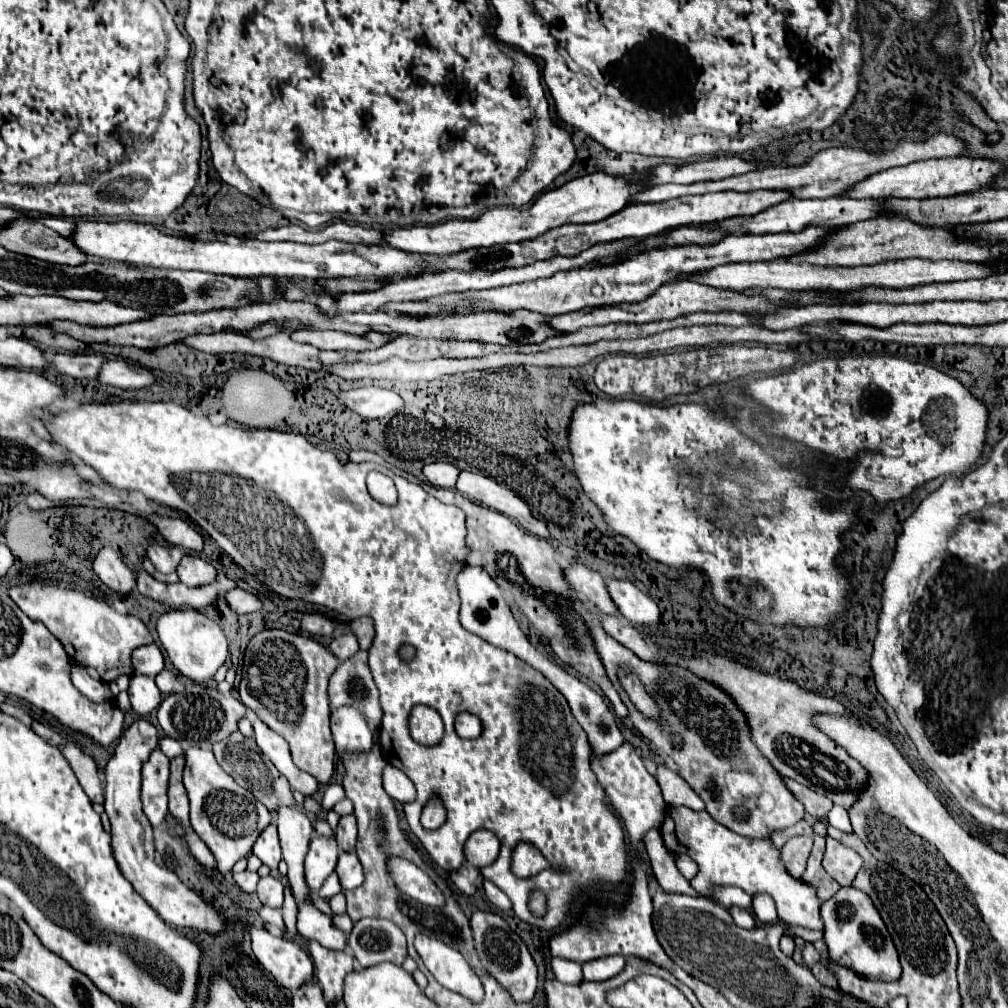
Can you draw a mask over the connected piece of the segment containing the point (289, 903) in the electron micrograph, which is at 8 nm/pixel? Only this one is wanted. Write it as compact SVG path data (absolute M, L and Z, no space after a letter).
M285 883L285 901L283 901L281 911L283 911L283 919L285 919L285 925L287 925L287 931L291 935L295 935L295 931L297 931L295 929L295 921L297 921L297 901L295 901L295 897L291 893L289 883Z

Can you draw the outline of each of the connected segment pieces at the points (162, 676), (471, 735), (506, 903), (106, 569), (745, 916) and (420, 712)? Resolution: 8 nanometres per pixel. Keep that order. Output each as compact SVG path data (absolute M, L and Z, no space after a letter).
M163 669L163 671L155 677L155 683L157 683L157 687L159 687L159 691L161 691L163 695L169 695L169 693L173 691L173 681L175 681L175 675L173 675L171 671L167 671L167 669Z
M461 713L457 717L457 725L455 725L455 731L461 739L477 739L479 733L481 733L481 723L475 719L475 715L469 715L469 713Z
M485 881L483 887L485 887L485 895L487 895L487 899L489 899L497 909L501 909L501 911L509 911L509 909L511 909L511 901L503 895L503 891L501 891L497 885Z
M103 547L97 553L97 557L93 561L93 571L113 591L129 593L135 587L133 571L123 563L121 555L117 551L113 551L111 547Z
M733 907L731 915L733 915L735 923L737 923L741 929L755 929L755 925L757 925L757 923L755 923L755 919L753 919L753 915L751 915L747 909Z
M415 705L409 715L409 731L411 731L411 737L417 739L417 743L433 745L433 743L439 743L443 735L443 723L441 723L441 717L433 713L433 709L425 705Z

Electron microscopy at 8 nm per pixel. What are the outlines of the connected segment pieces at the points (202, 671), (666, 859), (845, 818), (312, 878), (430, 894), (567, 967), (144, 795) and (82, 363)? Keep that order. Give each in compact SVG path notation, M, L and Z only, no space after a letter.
M173 609L157 619L157 635L167 651L169 659L173 661L175 669L179 669L181 675L193 679L193 681L209 681L213 679L215 671L225 663L227 659L227 639L221 631L221 627L211 621L207 615L195 611L195 609Z
M651 829L645 835L643 841L645 841L645 847L647 847L647 855L649 855L653 873L657 877L659 885L663 887L663 891L667 891L667 893L685 893L685 895L691 895L691 897L697 895L697 891L691 889L689 881L675 867L675 855L671 851L667 851L659 829Z
M835 805L835 807L829 811L827 821L829 821L831 827L837 827L837 829L841 829L841 831L851 831L849 815L847 815L847 811L845 811L843 807L837 807L837 805Z
M315 837L309 843L309 851L305 855L305 883L311 891L319 891L325 879L333 873L337 865L337 843L335 839Z
M389 859L389 873L393 875L395 885L409 897L413 897L415 901L423 903L423 905L431 905L431 907L441 907L443 901L443 893L437 889L437 885L413 863L405 861L405 859Z
M553 959L553 973L557 977L557 981L569 983L569 985L579 985L583 981L583 973L581 973L581 963L573 963L573 961L563 961L563 959Z
M155 749L149 761L143 765L141 803L143 813L153 827L161 825L167 813L167 783L169 783L169 759L161 749Z
M59 353L53 355L51 365L65 375L77 377L77 379L97 379L101 365L107 361L103 355L67 355L67 353Z

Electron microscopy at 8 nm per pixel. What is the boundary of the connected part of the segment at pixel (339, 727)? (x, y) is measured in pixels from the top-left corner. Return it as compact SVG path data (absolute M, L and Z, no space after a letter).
M337 707L331 713L331 731L337 753L359 751L367 753L373 747L373 733L365 717L353 707Z

